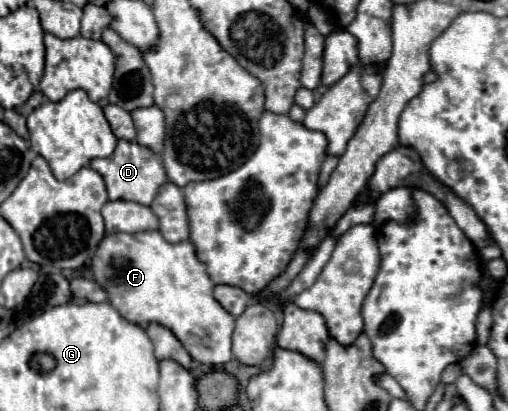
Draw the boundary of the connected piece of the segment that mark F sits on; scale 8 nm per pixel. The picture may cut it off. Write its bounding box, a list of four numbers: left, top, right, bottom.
[92,230,234,366]

